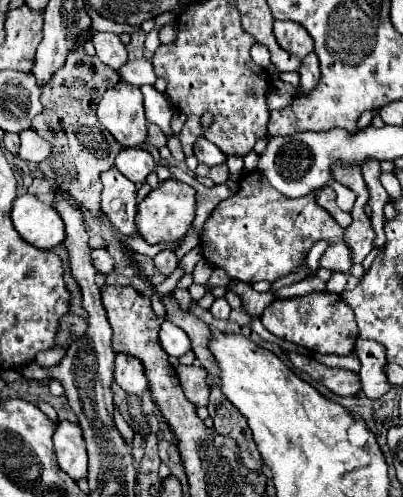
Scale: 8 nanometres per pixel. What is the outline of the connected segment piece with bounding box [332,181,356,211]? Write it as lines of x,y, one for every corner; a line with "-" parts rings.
336,181
332,183
332,189
336,191
336,203
338,203
344,211
350,211
352,205
354,205
354,199
356,199
354,191
350,191
348,187
344,187
344,185
336,183

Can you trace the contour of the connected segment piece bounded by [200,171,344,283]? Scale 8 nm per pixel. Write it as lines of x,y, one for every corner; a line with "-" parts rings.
254,171
240,179
240,191
236,195
216,205
204,223
200,247
204,259
214,267
222,267
230,279
254,283
276,281
294,273
316,241
324,239
332,243
342,235
344,229
332,221
326,209
316,205
312,193
300,199
282,197
264,181
264,175

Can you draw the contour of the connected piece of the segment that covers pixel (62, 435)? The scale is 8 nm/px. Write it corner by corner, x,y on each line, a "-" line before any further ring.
60,421
54,431
54,451
56,461
62,471
66,471
74,481
86,477
86,445
82,439
82,431
76,423

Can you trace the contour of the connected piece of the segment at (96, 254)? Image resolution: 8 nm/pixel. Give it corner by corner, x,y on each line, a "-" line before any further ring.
94,249
92,251
92,265
96,267
98,273
112,273
112,269
114,269
114,261
106,249

